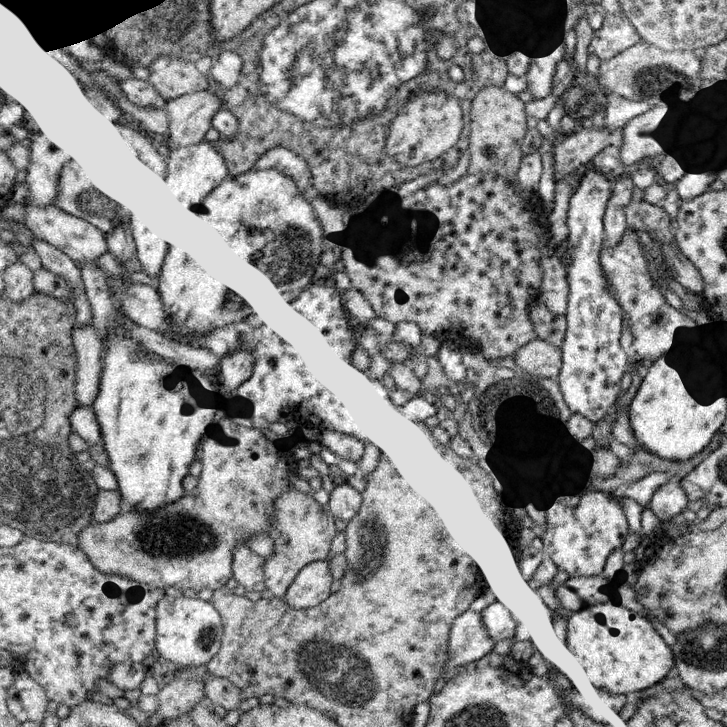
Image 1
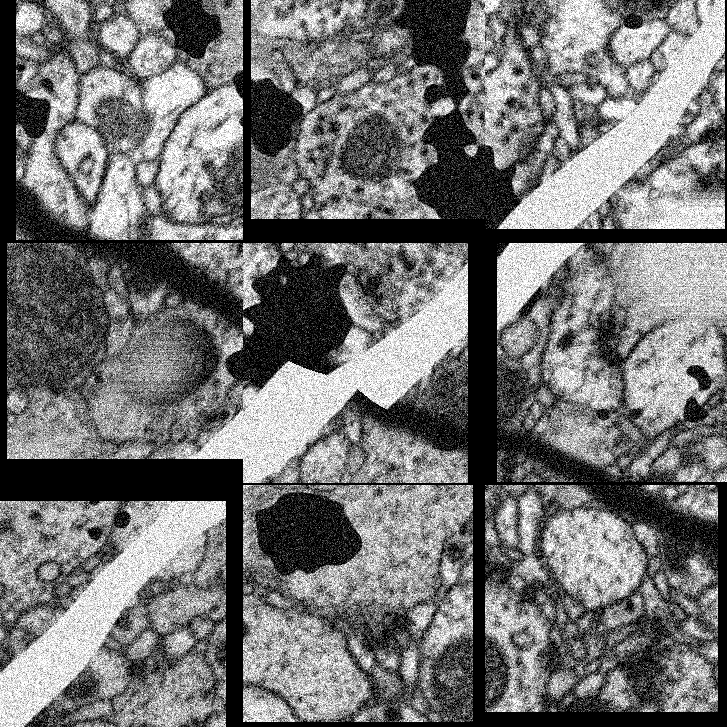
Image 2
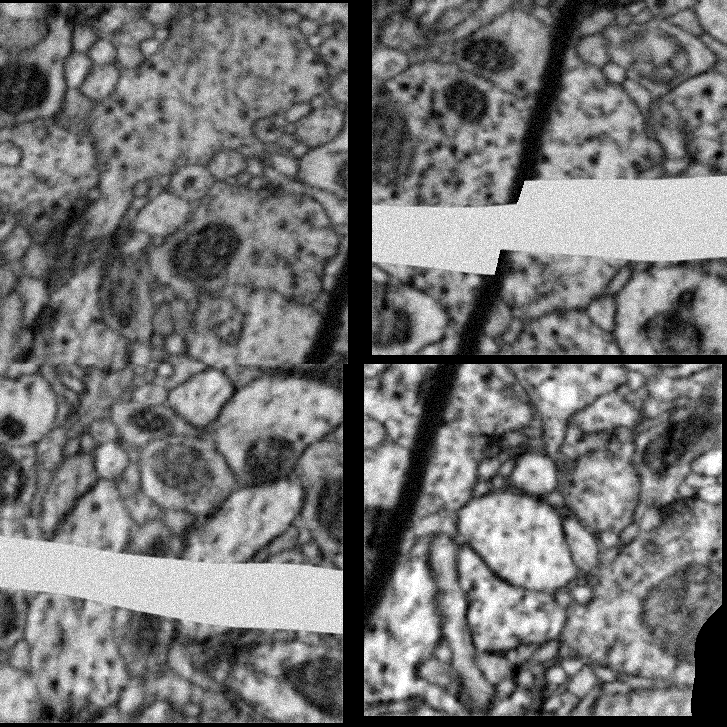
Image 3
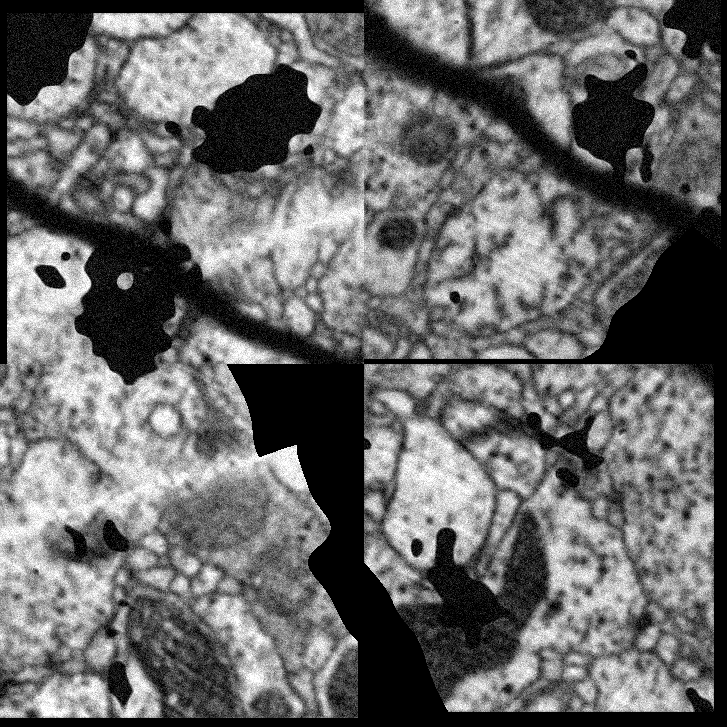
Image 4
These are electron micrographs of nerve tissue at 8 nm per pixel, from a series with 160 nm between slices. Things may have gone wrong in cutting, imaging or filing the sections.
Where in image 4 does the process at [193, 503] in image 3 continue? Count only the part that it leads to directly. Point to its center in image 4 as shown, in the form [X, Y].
[599, 67]

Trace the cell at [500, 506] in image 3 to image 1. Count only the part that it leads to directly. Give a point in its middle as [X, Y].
[615, 649]

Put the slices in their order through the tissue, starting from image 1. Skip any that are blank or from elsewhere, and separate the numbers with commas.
1, 2, 4, 3

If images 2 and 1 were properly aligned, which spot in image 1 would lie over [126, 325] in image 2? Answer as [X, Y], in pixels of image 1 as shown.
[122, 494]

